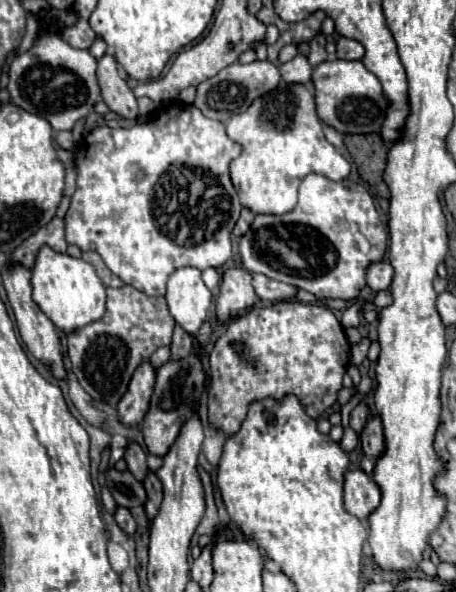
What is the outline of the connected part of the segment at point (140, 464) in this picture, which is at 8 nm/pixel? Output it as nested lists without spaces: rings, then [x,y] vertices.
[[[129,443],[127,451],[125,451],[125,461],[129,465],[129,471],[135,475],[135,479],[143,481],[147,477],[147,459],[143,449],[137,443]]]

